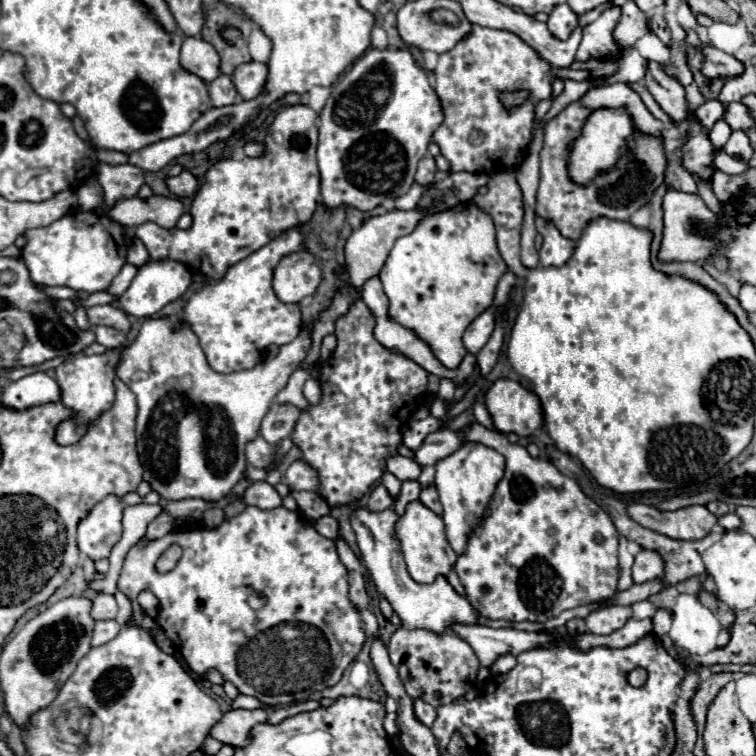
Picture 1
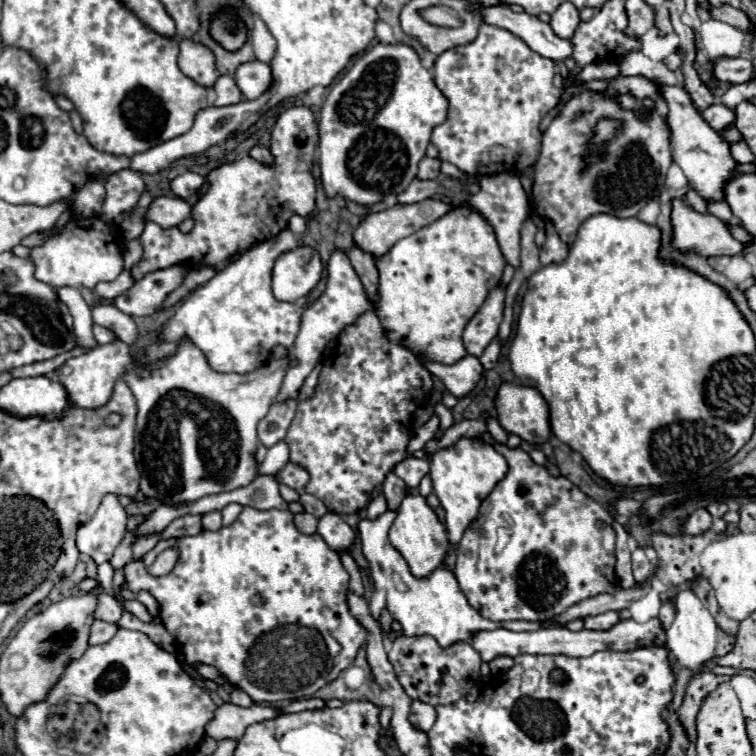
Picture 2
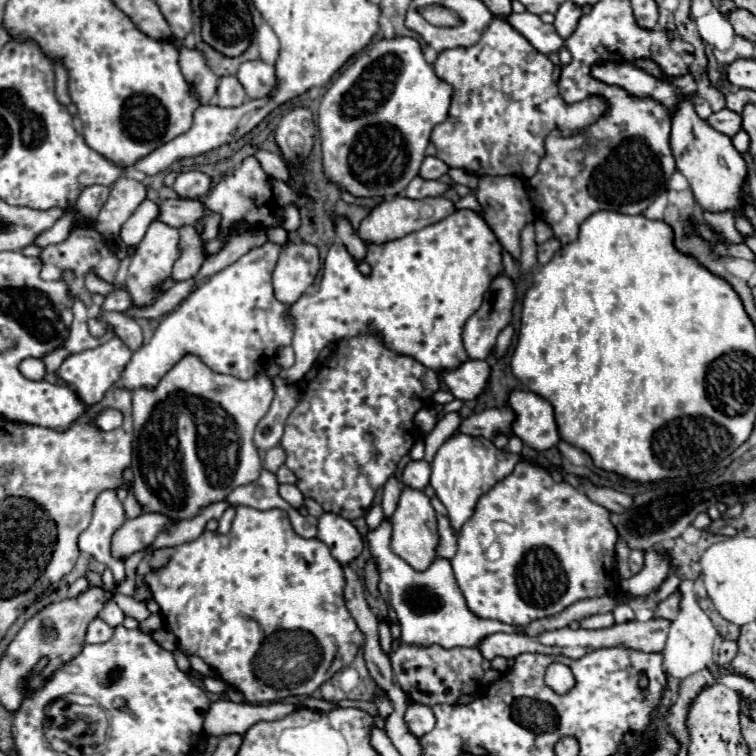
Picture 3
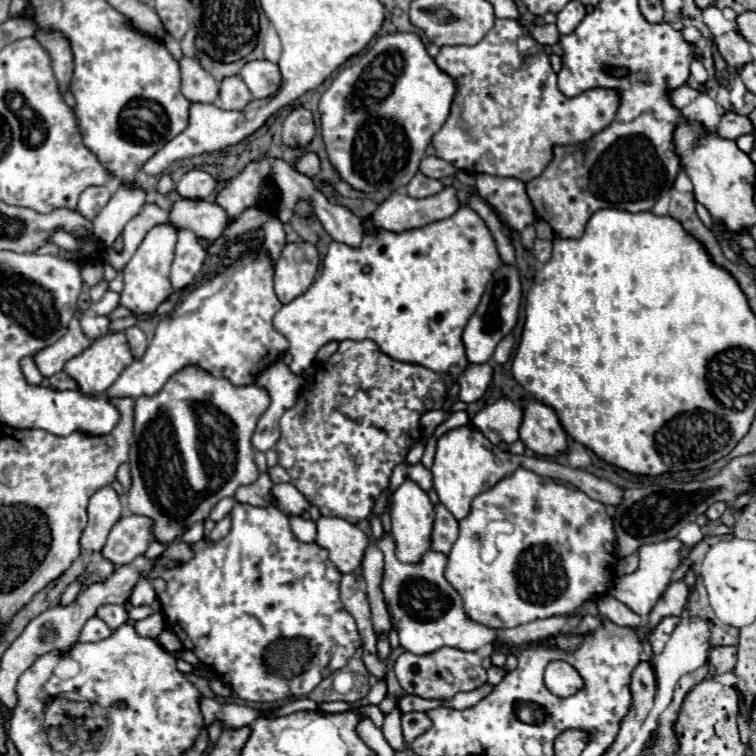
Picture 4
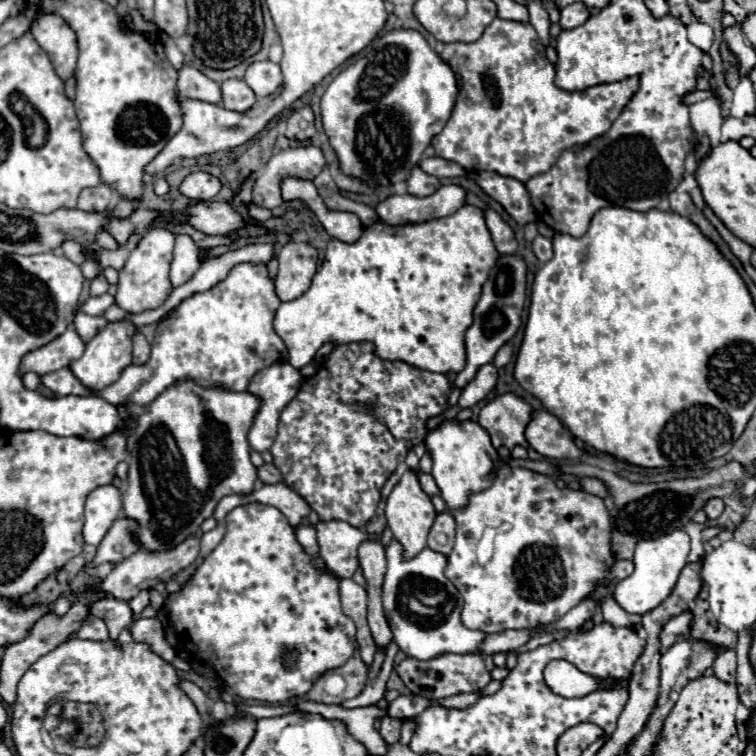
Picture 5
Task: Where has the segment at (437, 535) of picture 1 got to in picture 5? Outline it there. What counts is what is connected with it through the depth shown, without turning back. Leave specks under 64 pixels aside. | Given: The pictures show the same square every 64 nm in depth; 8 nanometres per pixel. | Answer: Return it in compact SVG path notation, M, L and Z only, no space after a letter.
M406 470L398 484L392 488L388 500L386 500L386 520L388 520L388 526L394 534L394 538L404 546L404 554L406 558L412 558L416 556L420 550L426 548L426 540L428 540L428 532L430 532L430 526L436 518L436 510L430 502L430 496L420 488L420 482L418 482L418 474L416 470Z

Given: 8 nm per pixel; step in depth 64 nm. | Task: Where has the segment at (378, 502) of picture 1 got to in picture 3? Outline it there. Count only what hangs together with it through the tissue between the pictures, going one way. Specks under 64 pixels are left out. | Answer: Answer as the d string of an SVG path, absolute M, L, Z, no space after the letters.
M372 506L372 508L368 510L368 514L366 514L366 524L368 524L368 528L370 528L370 530L376 530L382 520L384 520L382 508L380 508L380 506Z

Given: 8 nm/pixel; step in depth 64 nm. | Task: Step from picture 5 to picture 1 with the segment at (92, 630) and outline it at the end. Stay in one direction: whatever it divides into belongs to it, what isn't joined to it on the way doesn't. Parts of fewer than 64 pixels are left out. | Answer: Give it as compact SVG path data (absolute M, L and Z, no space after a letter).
M106 620L106 622L96 622L94 626L94 636L92 636L92 646L100 646L110 642L118 632L120 632L120 624L116 620Z

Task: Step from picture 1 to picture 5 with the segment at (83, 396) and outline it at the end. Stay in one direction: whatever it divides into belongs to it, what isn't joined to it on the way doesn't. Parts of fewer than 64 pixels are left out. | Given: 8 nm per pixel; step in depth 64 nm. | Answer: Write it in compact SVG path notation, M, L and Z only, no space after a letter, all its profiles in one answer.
M124 318L120 322L108 322L106 328L102 328L88 344L82 354L82 358L74 360L70 364L70 370L74 376L90 390L102 390L114 380L120 378L120 372L132 364L132 334L136 334L136 326Z

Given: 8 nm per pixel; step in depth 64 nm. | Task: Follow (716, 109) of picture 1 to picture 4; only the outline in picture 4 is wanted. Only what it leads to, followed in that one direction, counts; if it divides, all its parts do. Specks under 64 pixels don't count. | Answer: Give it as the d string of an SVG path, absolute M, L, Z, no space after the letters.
M728 112L728 114L722 116L722 124L720 124L718 132L720 132L722 138L736 140L742 134L754 134L754 126L752 126L748 116L740 116L740 114Z

